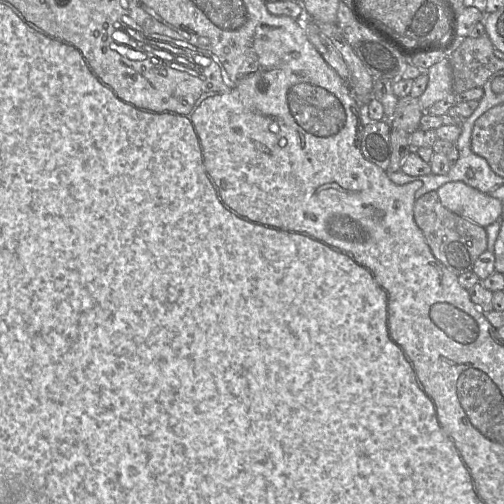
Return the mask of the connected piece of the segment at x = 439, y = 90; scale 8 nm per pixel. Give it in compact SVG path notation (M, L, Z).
M444 58L427 70L428 85L418 98L423 111L452 93L452 71L449 59Z

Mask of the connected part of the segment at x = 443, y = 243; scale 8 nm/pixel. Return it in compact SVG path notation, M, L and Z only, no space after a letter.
M430 191L416 199L413 214L433 255L456 275L472 271L475 261L488 249L486 229L445 208L436 191Z

